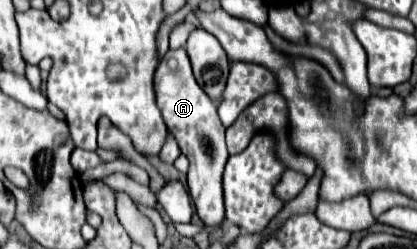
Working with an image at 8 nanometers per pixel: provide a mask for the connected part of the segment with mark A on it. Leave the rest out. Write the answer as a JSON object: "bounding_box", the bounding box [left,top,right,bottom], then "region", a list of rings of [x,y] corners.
{"bounding_box":[155,48,229,231],"region":[[[183,48],[169,50],[163,56],[155,72],[155,96],[169,132],[175,136],[181,152],[189,158],[187,188],[195,204],[195,210],[201,222],[216,231],[225,218],[223,188],[221,188],[221,176],[225,162],[229,158],[225,148],[225,128],[217,116],[217,106],[195,82],[187,52]]]}

